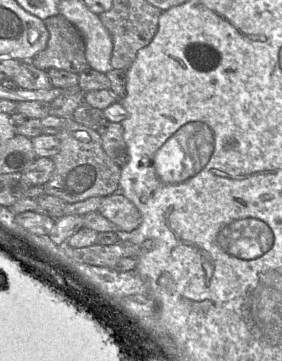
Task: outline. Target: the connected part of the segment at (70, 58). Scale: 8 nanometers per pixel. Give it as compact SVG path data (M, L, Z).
M60 14L44 22L49 39L47 46L32 58L32 64L44 71L56 68L77 74L88 69L85 41L80 31Z

